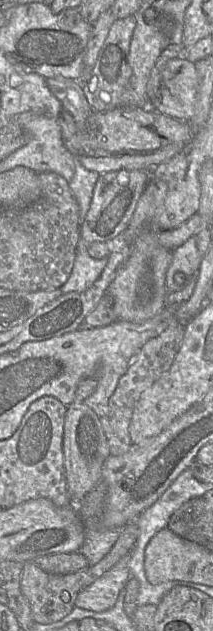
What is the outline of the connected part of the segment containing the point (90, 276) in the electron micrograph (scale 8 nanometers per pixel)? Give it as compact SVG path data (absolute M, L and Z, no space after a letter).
M79 240L72 272L60 288L62 294L82 292L88 289L100 277L107 265L109 256L101 259L92 258L88 254L87 246L83 240Z

